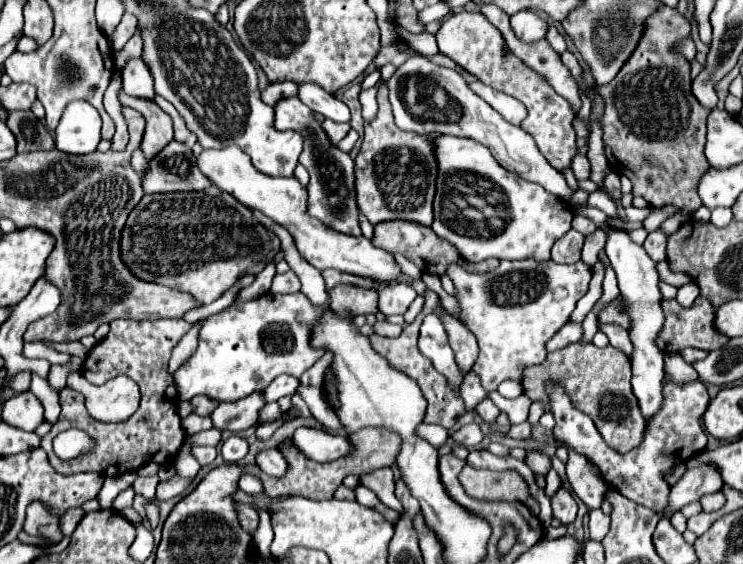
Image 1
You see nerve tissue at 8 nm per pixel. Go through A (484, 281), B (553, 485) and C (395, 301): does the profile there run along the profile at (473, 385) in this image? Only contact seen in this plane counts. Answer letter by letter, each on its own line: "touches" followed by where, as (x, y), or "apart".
A: touches (480, 380)
B: apart
C: apart

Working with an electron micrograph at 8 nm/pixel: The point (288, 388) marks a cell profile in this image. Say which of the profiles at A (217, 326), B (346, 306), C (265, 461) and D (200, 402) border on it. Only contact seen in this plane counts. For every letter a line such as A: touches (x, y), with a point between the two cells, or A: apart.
A: touches (279, 375)
B: apart
C: apart
D: apart

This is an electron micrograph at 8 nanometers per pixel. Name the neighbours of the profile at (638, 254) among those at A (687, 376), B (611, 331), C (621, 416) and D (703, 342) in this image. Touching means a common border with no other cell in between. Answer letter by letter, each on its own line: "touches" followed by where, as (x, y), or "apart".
A: touches (663, 364)
B: touches (631, 343)
C: touches (634, 394)
D: touches (662, 328)

